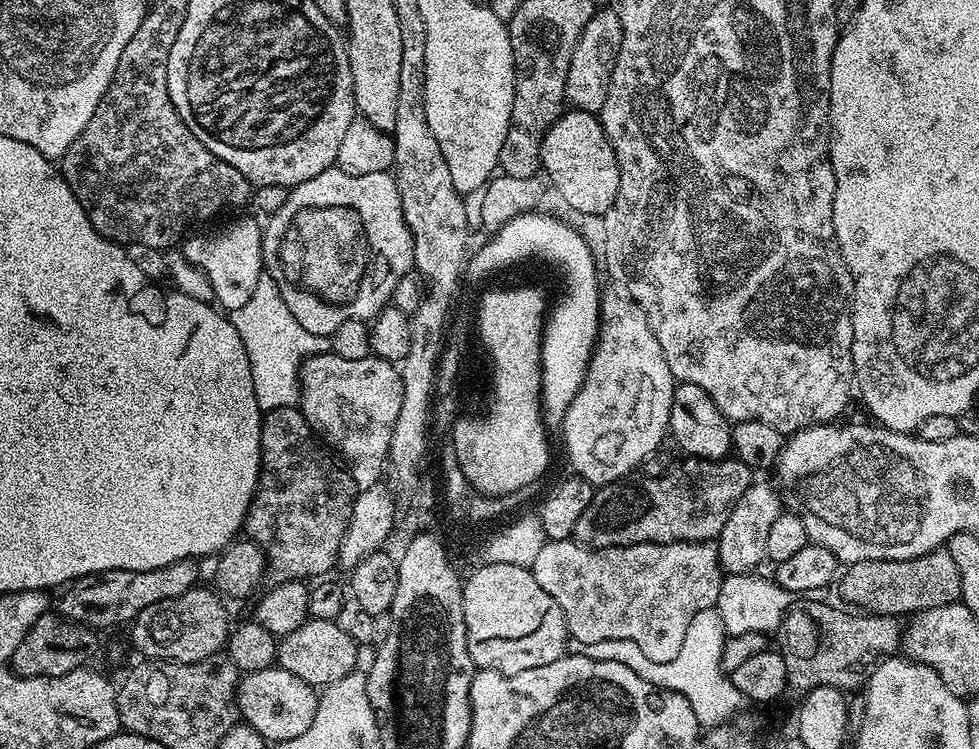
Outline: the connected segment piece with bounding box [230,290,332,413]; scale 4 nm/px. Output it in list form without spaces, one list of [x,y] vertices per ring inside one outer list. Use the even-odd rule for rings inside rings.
[[[258,290],[250,294],[246,306],[231,313],[230,319],[250,358],[254,394],[261,413],[293,407],[300,398],[300,367],[310,357],[332,351],[332,337],[310,334],[310,330],[286,310],[283,298],[278,298],[278,304],[274,304],[272,296],[258,296]]]

